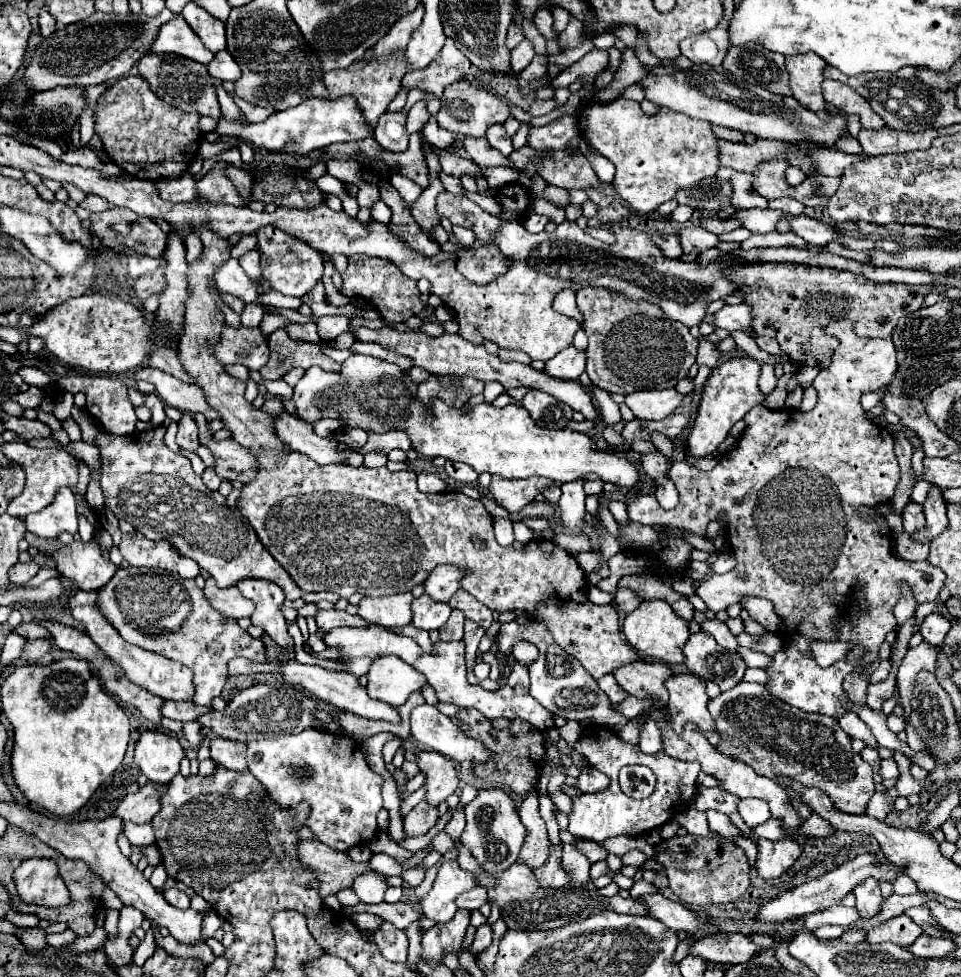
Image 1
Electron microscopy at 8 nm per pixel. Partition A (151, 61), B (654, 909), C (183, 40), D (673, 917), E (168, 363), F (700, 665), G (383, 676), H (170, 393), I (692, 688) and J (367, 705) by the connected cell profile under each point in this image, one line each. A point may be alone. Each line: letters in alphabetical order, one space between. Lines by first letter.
A
B D
C
E
F
G
H
I
J

